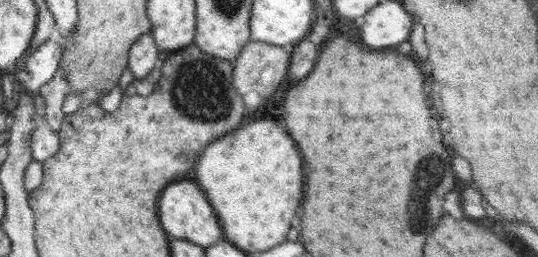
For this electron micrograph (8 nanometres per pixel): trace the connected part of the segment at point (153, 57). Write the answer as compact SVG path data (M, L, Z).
M150 32L140 36L132 46L127 67L132 70L134 79L146 77L148 73L161 65L158 59L160 52Z

